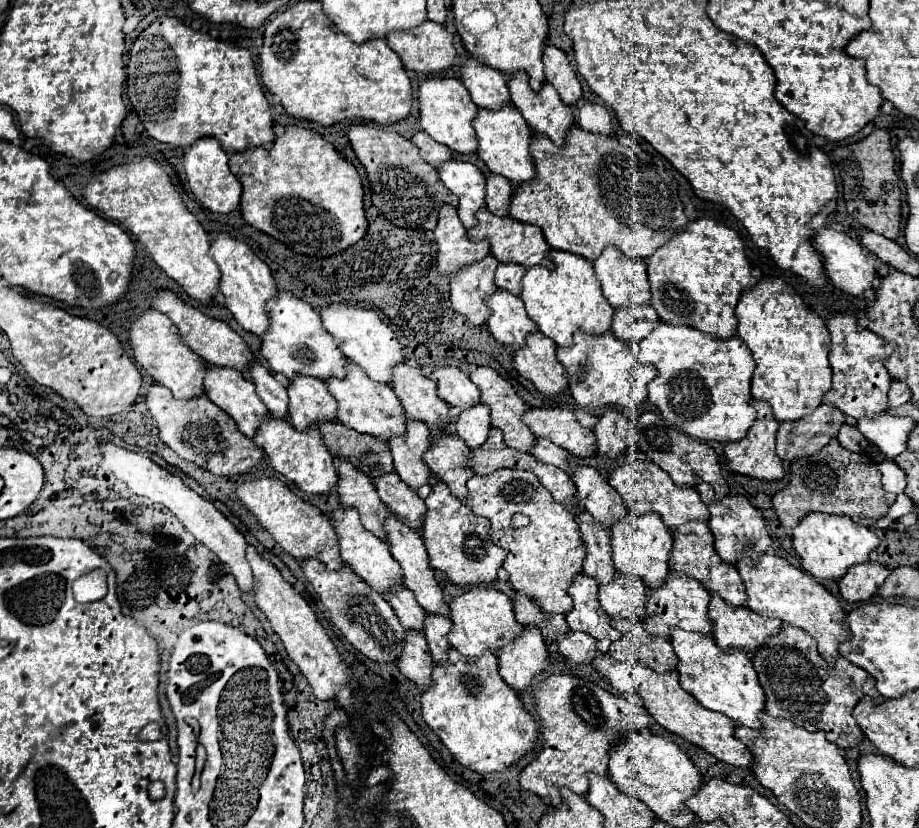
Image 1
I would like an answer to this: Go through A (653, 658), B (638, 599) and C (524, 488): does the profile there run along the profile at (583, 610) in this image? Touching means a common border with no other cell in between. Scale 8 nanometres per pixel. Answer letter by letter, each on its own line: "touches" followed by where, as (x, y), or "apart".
A: touches (617, 630)
B: touches (601, 604)
C: touches (568, 593)

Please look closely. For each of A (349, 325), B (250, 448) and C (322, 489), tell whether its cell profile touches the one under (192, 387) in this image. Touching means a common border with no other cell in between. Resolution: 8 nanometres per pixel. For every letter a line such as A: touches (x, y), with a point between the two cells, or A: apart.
A: apart
B: touches (173, 394)
C: apart

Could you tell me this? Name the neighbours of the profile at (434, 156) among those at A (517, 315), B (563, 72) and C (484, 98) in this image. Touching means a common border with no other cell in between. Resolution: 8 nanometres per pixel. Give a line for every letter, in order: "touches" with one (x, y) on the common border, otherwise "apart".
A: apart
B: apart
C: apart

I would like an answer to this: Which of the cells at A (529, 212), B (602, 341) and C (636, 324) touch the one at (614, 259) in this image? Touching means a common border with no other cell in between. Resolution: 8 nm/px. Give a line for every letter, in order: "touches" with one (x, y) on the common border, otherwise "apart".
A: touches (621, 251)
B: apart
C: touches (632, 306)

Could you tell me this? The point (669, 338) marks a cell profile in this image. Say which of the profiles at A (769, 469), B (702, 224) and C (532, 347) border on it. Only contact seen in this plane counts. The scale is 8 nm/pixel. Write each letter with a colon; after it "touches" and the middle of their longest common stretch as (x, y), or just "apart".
A: touches (750, 427)
B: touches (697, 329)
C: apart

